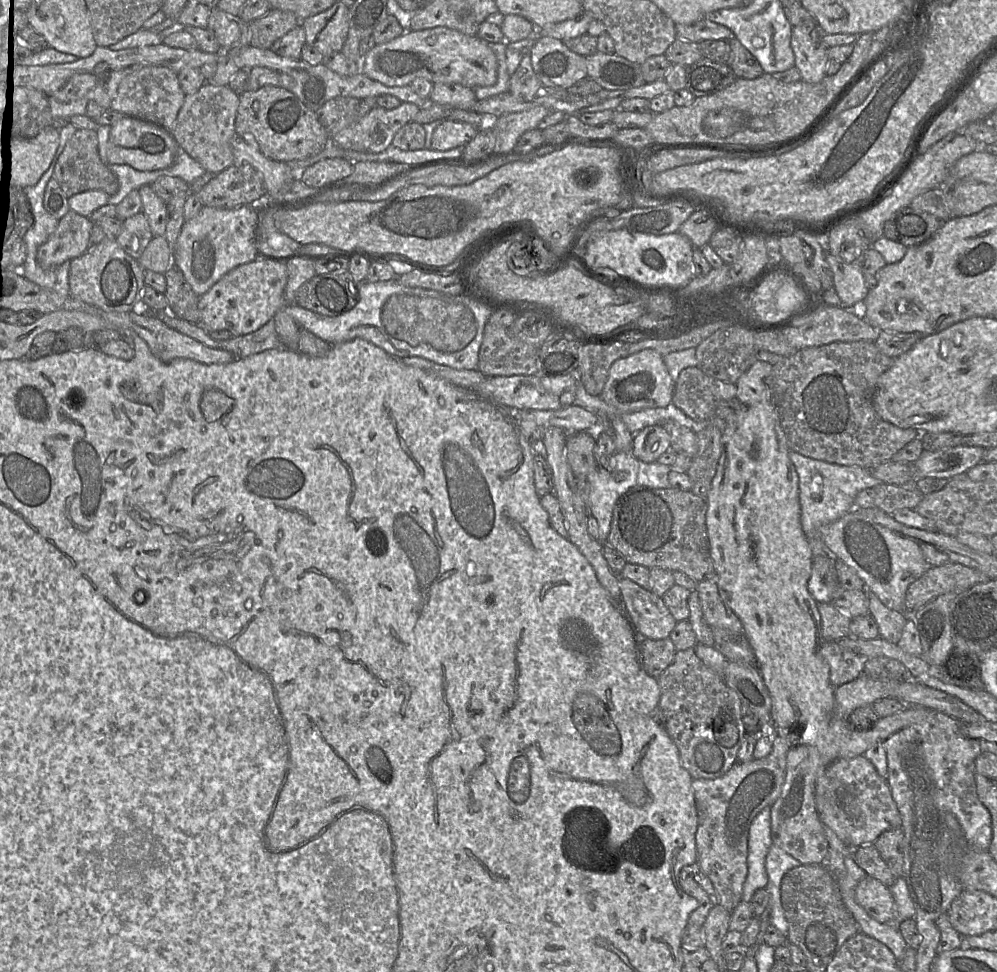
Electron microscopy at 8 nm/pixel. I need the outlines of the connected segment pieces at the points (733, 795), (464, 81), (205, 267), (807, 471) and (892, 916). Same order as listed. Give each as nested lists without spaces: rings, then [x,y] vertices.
[[[778,730],[772,752],[767,757],[736,762],[720,778],[692,780],[698,815],[695,837],[697,862],[700,872],[711,880],[718,895],[718,904],[730,912],[742,901],[743,885],[747,876],[750,825],[764,808],[771,807],[780,796],[786,776],[787,753],[798,745],[797,731]]]
[[[447,27],[406,30],[387,43],[376,44],[362,58],[361,65],[365,75],[389,87],[406,86],[416,78],[425,78],[431,83],[455,83],[473,89],[494,85],[498,70],[496,56],[487,41]]]
[[[242,205],[233,209],[203,206],[192,219],[185,221],[173,247],[173,264],[182,271],[197,296],[205,294],[227,272],[257,258],[254,230],[257,206]]]
[[[789,452],[799,477],[799,499],[801,505],[801,525],[808,538],[819,537],[819,529],[841,518],[855,508],[857,494],[866,488],[874,488],[882,482],[869,469],[860,466],[844,466],[809,458],[797,452]]]
[[[867,875],[855,890],[857,903],[867,914],[880,923],[894,923],[897,920],[897,905],[890,888]]]

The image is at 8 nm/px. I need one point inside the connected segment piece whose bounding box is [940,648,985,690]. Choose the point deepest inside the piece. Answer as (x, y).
(963, 669)

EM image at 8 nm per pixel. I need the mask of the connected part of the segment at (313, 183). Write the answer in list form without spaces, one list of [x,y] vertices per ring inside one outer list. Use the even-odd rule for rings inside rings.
[[[326,158],[307,167],[301,174],[301,180],[310,187],[321,188],[327,183],[348,177],[353,169],[353,162],[347,159]]]

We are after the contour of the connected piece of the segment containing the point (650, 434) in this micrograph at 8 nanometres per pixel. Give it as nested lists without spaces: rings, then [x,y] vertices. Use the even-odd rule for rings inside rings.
[[[661,425],[645,427],[632,442],[632,454],[641,462],[653,463],[671,448],[671,438]]]

